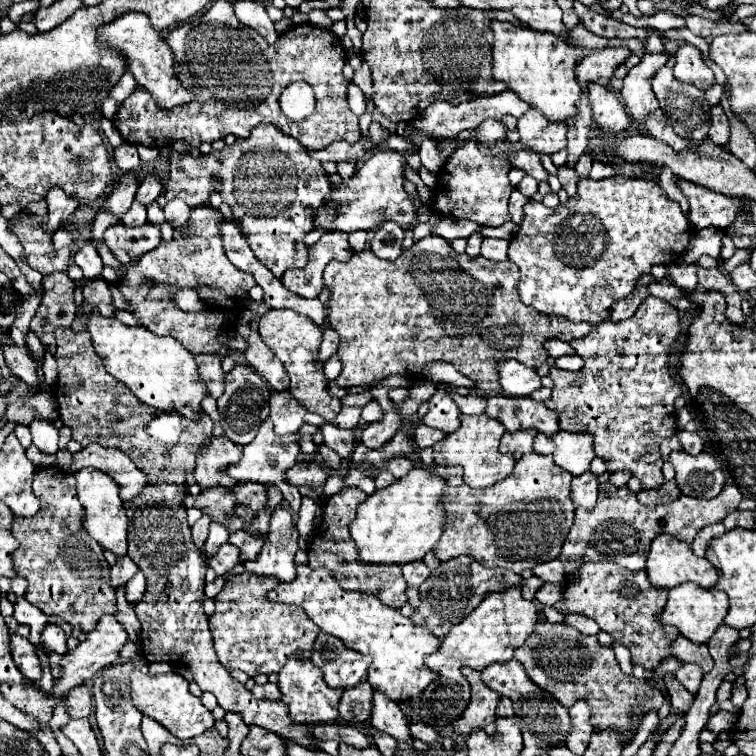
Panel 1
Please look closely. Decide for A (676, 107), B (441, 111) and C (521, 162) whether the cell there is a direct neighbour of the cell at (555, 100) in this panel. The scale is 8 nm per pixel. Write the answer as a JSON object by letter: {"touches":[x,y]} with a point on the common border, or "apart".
{"A":"apart","B":{"touches":[519,97]},"C":"apart"}

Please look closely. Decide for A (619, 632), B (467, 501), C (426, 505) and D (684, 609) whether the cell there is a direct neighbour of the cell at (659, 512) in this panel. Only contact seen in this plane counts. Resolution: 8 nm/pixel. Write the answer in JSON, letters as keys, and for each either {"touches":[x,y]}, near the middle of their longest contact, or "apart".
{"A":{"touches":[605,561]},"B":{"touches":[568,531]},"C":"apart","D":"apart"}

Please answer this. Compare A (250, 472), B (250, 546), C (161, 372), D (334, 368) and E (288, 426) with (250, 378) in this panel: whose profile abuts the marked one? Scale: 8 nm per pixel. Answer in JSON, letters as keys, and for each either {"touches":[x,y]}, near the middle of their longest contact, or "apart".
{"A":{"touches":[256,432]},"B":"apart","C":{"touches":[224,386]},"D":"apart","E":{"touches":[268,405]}}

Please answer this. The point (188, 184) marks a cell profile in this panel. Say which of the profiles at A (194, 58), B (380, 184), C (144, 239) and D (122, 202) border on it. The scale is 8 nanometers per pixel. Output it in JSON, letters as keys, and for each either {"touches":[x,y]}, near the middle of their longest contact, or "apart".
{"A":{"touches":[277,128]},"B":{"touches":[320,206]},"C":"apart","D":"apart"}

